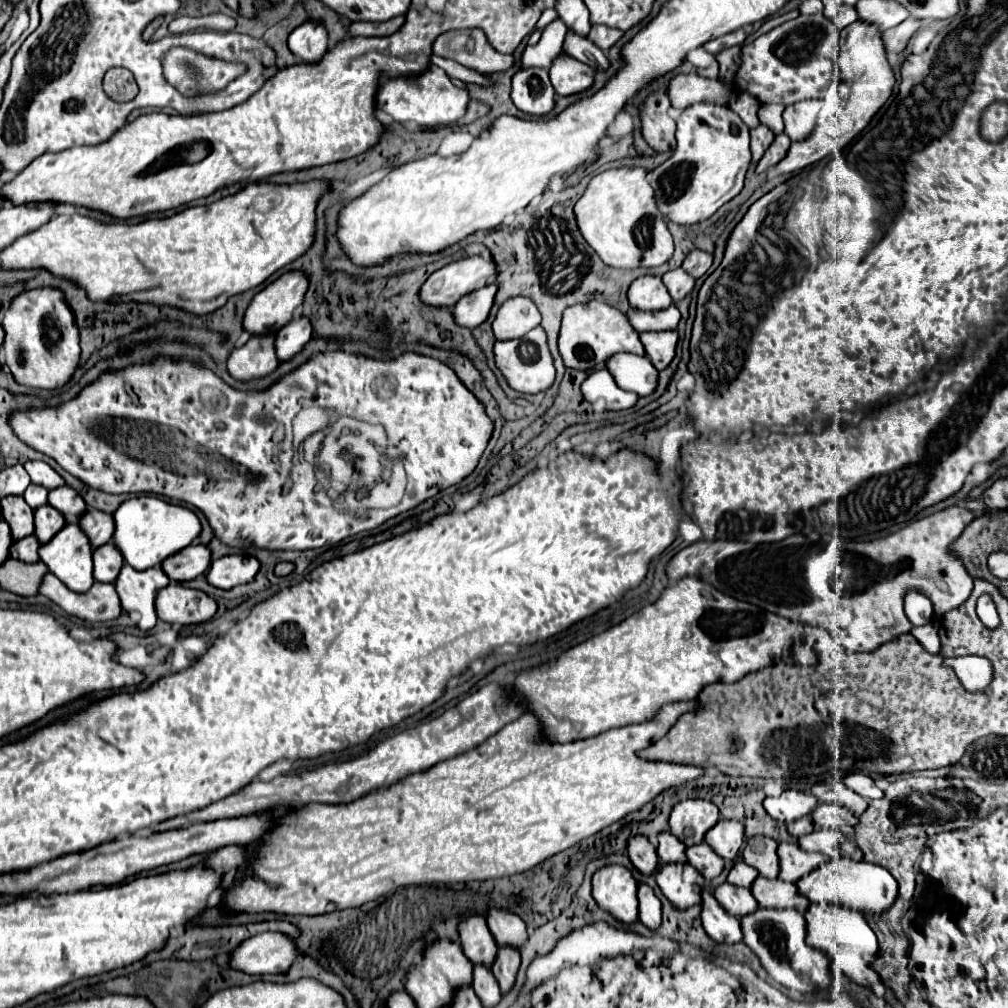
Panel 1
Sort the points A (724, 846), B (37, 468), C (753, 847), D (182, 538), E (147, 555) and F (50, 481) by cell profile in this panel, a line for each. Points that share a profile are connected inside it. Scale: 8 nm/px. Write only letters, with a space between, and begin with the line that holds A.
A
B F
C
D E

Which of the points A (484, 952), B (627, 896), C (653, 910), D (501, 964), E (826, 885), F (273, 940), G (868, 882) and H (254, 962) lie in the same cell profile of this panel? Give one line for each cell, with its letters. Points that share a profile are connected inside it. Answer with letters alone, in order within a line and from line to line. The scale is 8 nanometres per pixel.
A
B
C
D
E G
F H

